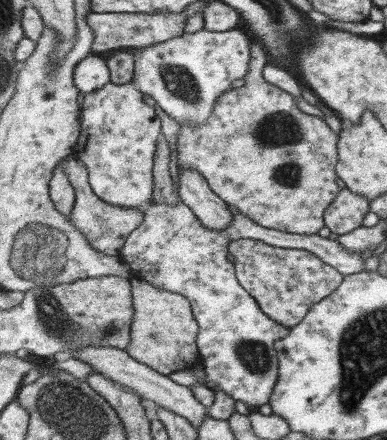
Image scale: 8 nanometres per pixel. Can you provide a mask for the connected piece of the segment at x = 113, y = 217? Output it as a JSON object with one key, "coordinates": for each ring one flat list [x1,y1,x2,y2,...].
{"coordinates":[[73,156,63,158,61,161,69,184,74,190,74,203,69,211,69,222,82,235,91,248,97,252,113,256,118,255,126,236,141,224,143,219,143,210,116,207,112,204,104,203,97,198,88,183,88,174,86,168]]}

